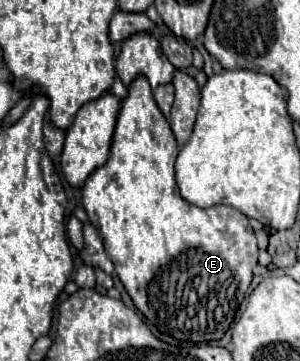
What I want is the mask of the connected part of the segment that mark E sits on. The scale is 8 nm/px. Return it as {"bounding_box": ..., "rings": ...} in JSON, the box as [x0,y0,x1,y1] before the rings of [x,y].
{"bounding_box":[81,77,257,343],"rings":[[[135,77],[127,87],[127,97],[121,103],[109,159],[83,183],[81,203],[135,307],[151,323],[155,323],[159,331],[179,341],[209,343],[223,337],[245,295],[245,287],[251,283],[251,269],[257,265],[257,239],[249,219],[235,207],[213,205],[203,209],[187,203],[181,197],[173,169],[177,153],[179,149],[175,135],[153,99],[147,77]]]}

